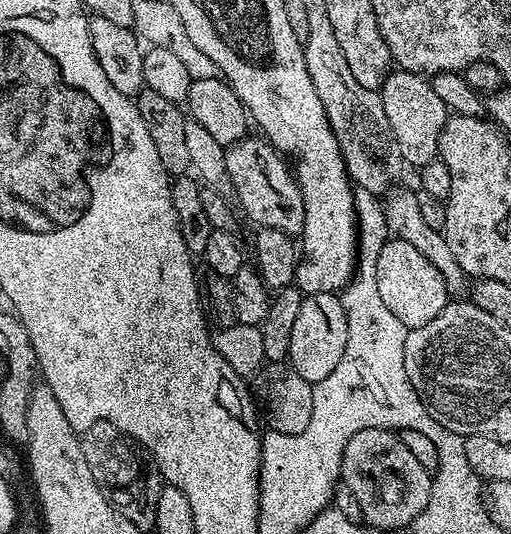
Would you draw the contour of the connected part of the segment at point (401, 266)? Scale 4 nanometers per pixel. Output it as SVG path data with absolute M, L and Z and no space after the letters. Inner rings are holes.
M395 237L386 241L380 251L376 263L376 285L385 307L392 315L396 315L400 323L404 323L407 330L426 326L450 301L450 294L440 271L412 243Z

